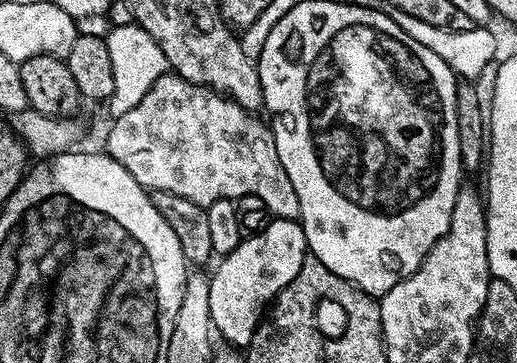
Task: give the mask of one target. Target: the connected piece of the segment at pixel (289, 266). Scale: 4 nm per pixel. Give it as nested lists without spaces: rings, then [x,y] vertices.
[[[270,218],[263,230],[242,235],[239,246],[231,258],[227,258],[213,273],[211,286],[211,302],[213,316],[220,327],[225,328],[230,335],[236,338],[248,338],[255,322],[265,311],[269,299],[279,291],[299,270],[303,270],[303,262],[311,254],[309,235],[305,232],[305,225],[299,220],[283,220]]]

